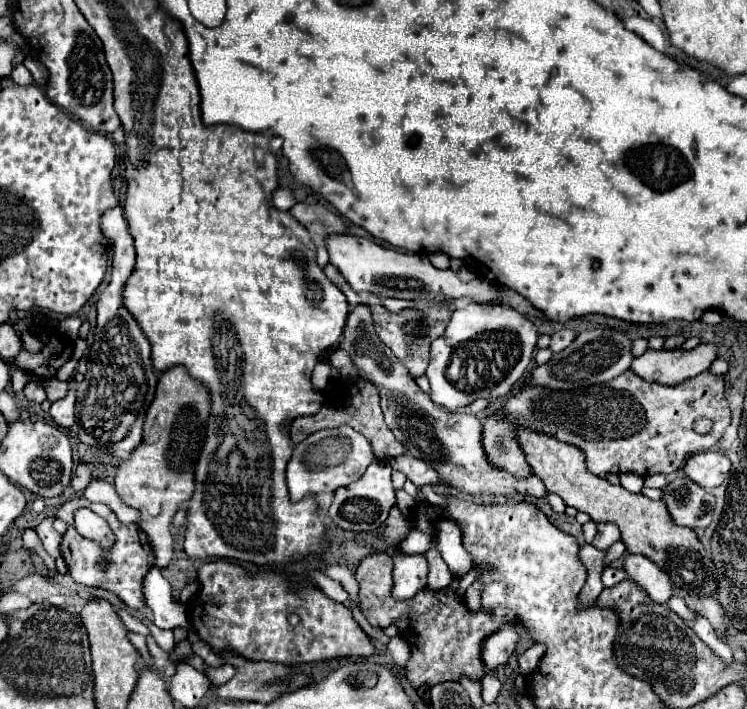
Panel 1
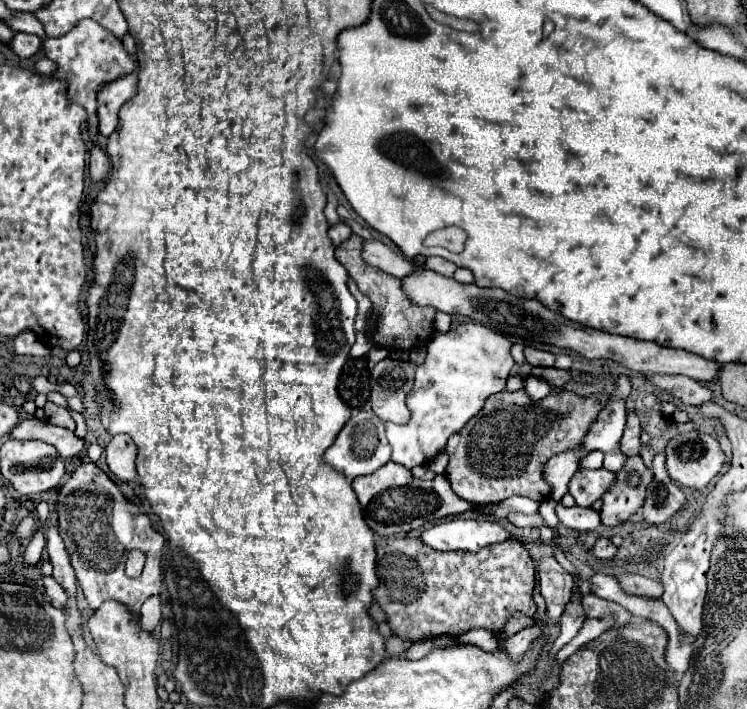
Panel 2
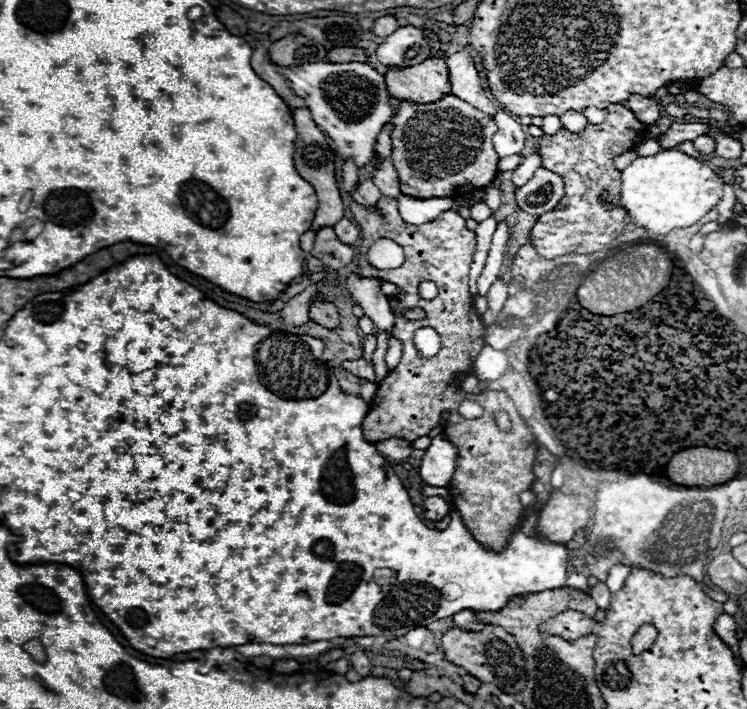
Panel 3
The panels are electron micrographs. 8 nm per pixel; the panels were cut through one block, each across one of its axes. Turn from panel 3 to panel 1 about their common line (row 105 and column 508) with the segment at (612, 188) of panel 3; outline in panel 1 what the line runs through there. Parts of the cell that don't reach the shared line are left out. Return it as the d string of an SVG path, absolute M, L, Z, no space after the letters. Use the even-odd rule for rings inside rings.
M388 554L366 556L360 562L354 576L360 584L360 592L358 592L360 610L364 612L364 616L368 618L368 622L372 626L386 628L392 622L398 622L402 626L400 632L404 638L412 638L414 632L418 632L418 650L412 650L412 656L406 666L406 676L414 688L420 688L422 684L434 686L438 682L458 680L462 674L466 674L474 680L482 678L486 672L484 672L484 664L480 660L480 642L488 634L500 630L500 626L504 622L516 620L516 618L512 618L512 614L508 614L508 610L488 612L482 608L478 614L472 614L466 608L464 600L458 598L458 594L456 594L458 578L454 578L454 582L448 588L440 590L440 594L426 588L420 594L416 594L416 598L412 602L394 604L392 596L390 596L392 556L388 556Z

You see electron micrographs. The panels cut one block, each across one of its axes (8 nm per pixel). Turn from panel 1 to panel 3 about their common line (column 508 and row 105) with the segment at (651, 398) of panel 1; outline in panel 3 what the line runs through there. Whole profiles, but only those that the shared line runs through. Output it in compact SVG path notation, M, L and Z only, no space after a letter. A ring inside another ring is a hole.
M448 94L434 104L414 104L408 100L400 100L396 114L390 118L392 122L392 162L398 170L400 188L404 194L414 198L460 198L468 192L474 192L482 186L488 186L496 172L498 172L498 154L492 146L492 136L496 134L498 126L492 116L482 114L478 108L470 106L468 102L460 100L458 96Z

